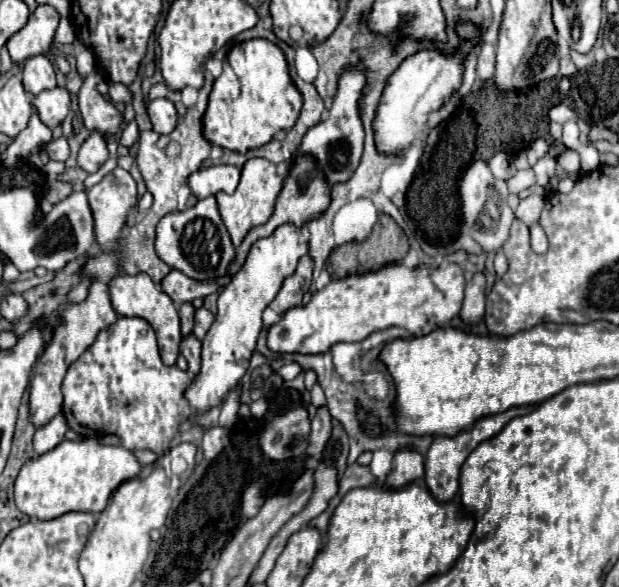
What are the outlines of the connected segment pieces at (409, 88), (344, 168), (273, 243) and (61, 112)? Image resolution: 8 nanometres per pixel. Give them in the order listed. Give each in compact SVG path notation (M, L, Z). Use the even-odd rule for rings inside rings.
M457 24L457 32L461 38L467 38L467 42L463 42L463 46L455 56L443 56L437 50L421 50L415 56L407 58L389 78L373 122L377 148L381 152L397 154L413 146L413 142L421 138L423 130L427 128L429 114L439 110L445 104L445 100L451 98L451 94L461 86L461 76L463 76L461 60L479 40L479 32L471 24Z
M357 62L351 68L347 68L339 76L337 92L333 96L333 104L331 104L329 116L325 120L321 120L319 124L315 124L315 128L311 128L303 136L303 142L301 142L301 148L299 148L301 154L315 156L319 160L319 164L323 166L323 172L325 172L325 176L327 176L327 180L331 184L349 180L351 174L355 172L355 168L361 162L365 130L363 130L359 100L363 98L363 88L365 86L367 86L367 68L365 68L365 64Z
M283 224L269 238L261 238L253 244L243 268L223 288L217 302L219 312L215 316L215 322L203 338L201 370L191 388L187 388L187 402L197 414L205 414L211 408L219 406L225 400L227 392L239 384L249 368L249 360L263 326L263 310L275 298L283 280L295 272L299 258L307 252L307 244L301 244L301 230L293 224Z
M55 86L47 92L41 92L33 98L33 106L37 108L39 118L49 126L55 128L57 124L61 124L69 112L71 106L71 96L67 92L67 88Z

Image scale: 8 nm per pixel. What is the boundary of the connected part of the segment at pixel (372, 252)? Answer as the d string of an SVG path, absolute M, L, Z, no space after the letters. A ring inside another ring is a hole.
M379 214L379 220L377 224L373 226L373 232L363 240L363 242L347 242L339 248L335 248L329 256L329 272L331 272L331 278L337 280L337 278L343 278L347 274L363 274L363 272L369 272L369 270L375 270L387 262L397 262L397 260L403 260L405 254L409 250L409 242L407 242L407 236L405 232L399 228L399 224L387 216L387 214Z

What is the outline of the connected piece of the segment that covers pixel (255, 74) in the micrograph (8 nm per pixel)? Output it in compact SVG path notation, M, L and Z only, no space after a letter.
M253 38L231 48L223 60L223 72L209 94L209 106L203 116L207 140L217 146L247 152L273 140L281 130L289 130L303 106L303 96L295 88L283 50L263 38Z

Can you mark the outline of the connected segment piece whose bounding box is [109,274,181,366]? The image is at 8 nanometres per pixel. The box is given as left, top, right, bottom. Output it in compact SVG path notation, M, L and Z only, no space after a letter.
M117 274L109 282L109 296L111 296L113 310L117 314L121 314L121 316L139 316L139 318L147 320L155 328L157 342L159 342L159 352L161 352L161 360L163 360L163 364L173 366L177 362L179 344L181 344L179 314L177 314L177 308L175 308L173 300L161 288L157 288L149 276L143 276L143 274L137 274L137 276Z

